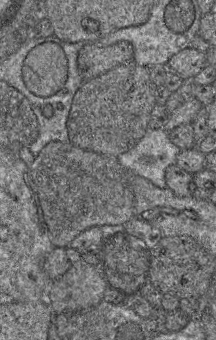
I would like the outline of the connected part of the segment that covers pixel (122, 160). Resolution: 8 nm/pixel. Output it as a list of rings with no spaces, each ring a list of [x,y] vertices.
[[[148,128],[141,140],[117,158],[120,165],[130,174],[148,179],[159,188],[167,188],[165,171],[176,163],[181,152],[163,128]]]

